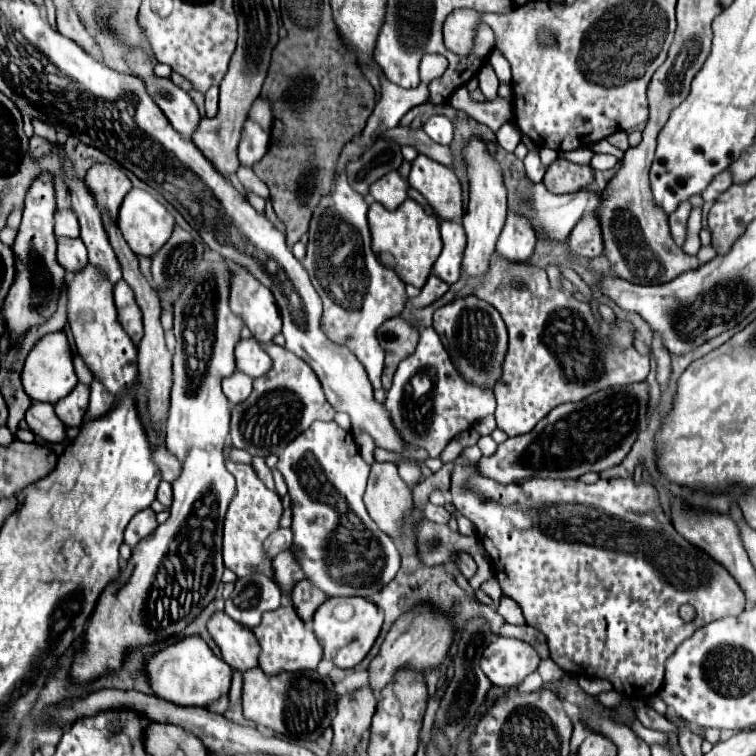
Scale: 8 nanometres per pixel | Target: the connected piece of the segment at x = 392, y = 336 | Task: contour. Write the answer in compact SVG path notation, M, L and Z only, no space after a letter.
M393 317L377 329L377 339L387 355L383 369L383 387L389 389L397 365L415 351L419 333L413 331L413 325L407 319Z

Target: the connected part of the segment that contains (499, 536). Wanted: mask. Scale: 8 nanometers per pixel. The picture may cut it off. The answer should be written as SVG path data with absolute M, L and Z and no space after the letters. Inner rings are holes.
M459 455L453 461L453 475L451 475L451 501L457 507L461 515L465 515L477 529L479 535L483 535L483 541L487 541L491 553L491 563L493 563L493 573L495 579L499 581L501 589L505 595L509 595L517 605L521 607L525 619L529 625L537 627L549 643L551 649L551 659L569 673L583 673L587 677L597 677L597 679L607 679L613 683L615 691L621 695L633 699L633 697L651 697L655 691L661 689L663 677L665 677L665 661L677 651L677 647L689 639L697 629L705 627L711 621L723 619L723 617L733 617L739 615L745 609L745 595L741 587L737 587L735 579L721 567L719 563L713 563L707 555L701 555L697 547L689 545L673 527L673 523L663 515L657 499L657 491L651 485L635 485L631 477L627 479L599 479L593 485L587 485L583 481L575 479L529 479L525 483L497 483L495 479L483 477L477 469L477 465L465 459L465 455ZM681 605L693 605L697 611L697 617L693 623L683 623L679 617L679 607Z

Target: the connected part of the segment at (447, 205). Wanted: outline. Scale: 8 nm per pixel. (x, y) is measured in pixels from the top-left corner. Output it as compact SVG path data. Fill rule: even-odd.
M419 155L411 163L409 185L415 187L441 219L463 215L463 187L453 169Z

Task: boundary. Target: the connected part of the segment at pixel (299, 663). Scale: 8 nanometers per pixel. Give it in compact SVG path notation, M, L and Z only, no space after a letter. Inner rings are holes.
M291 605L265 613L261 625L257 629L253 629L253 633L261 645L259 665L267 675L275 675L277 671L317 669L317 665L323 657L323 647L317 641L315 633L305 627L305 623L301 621L301 617L295 613L295 609Z

